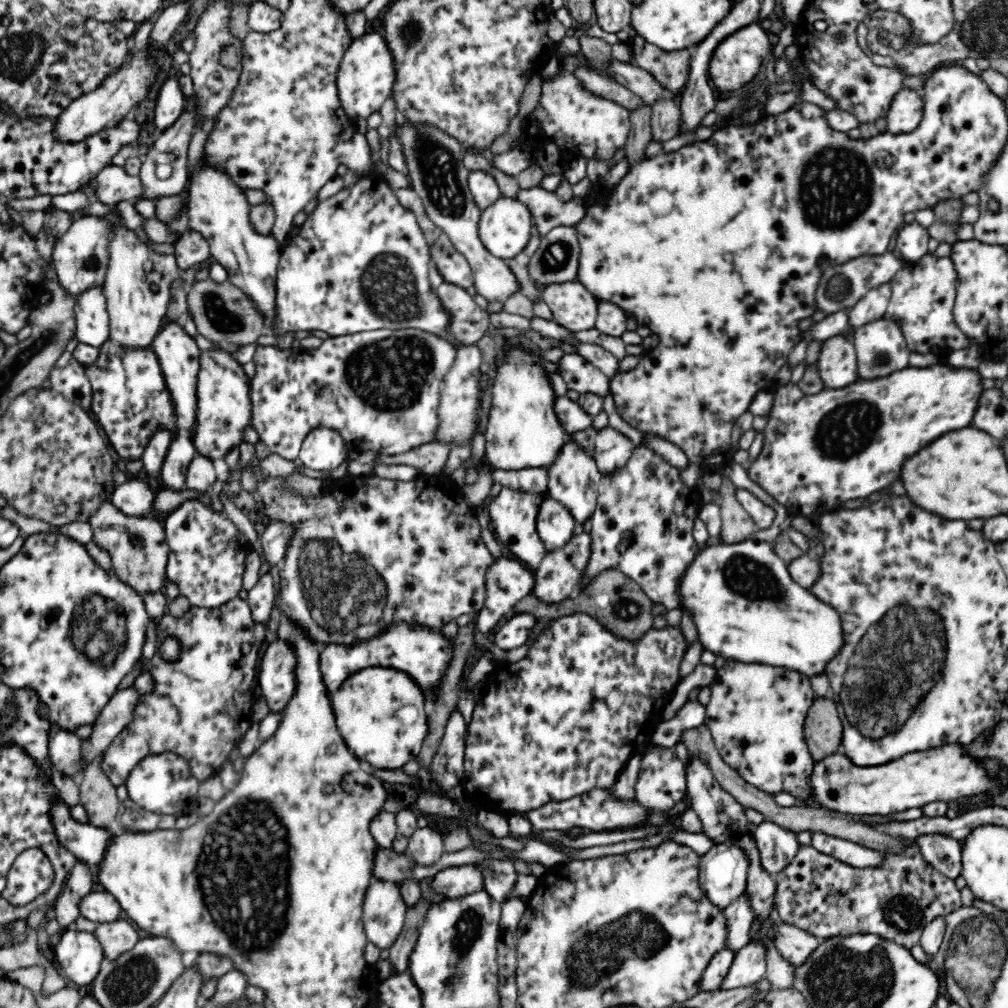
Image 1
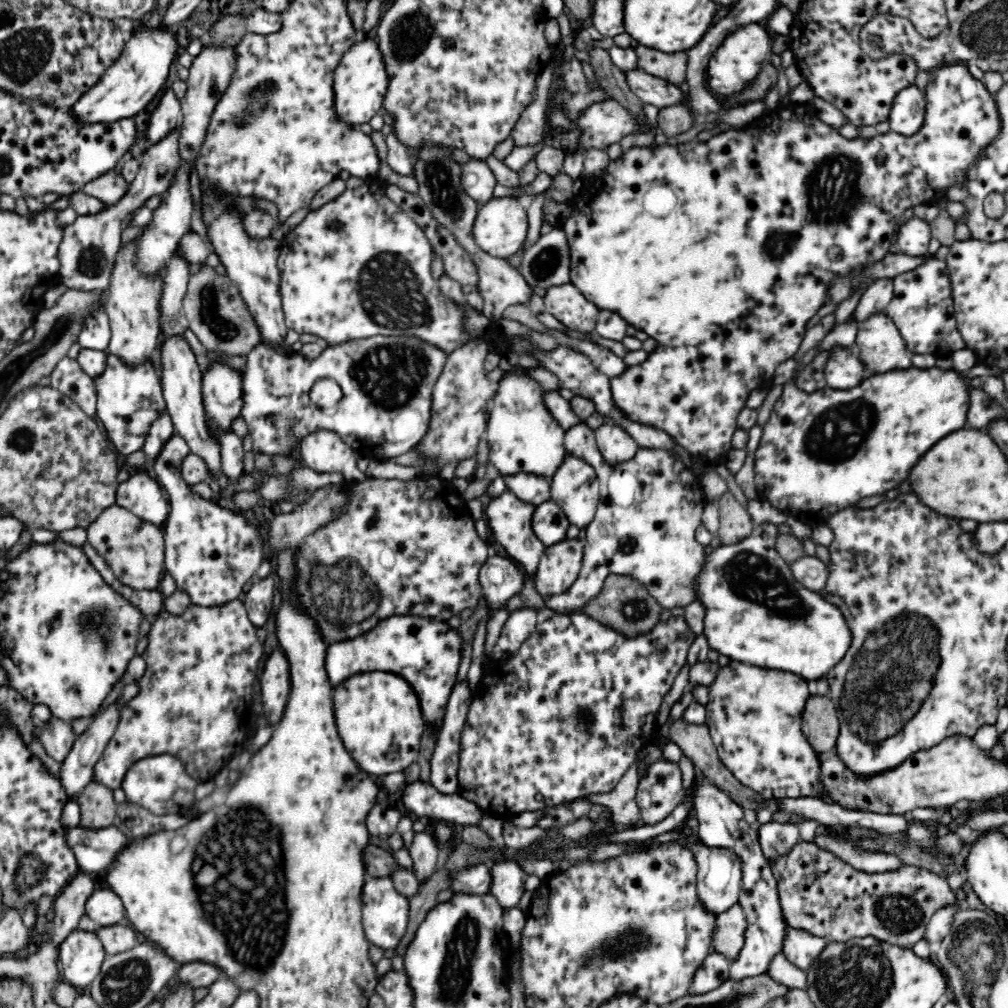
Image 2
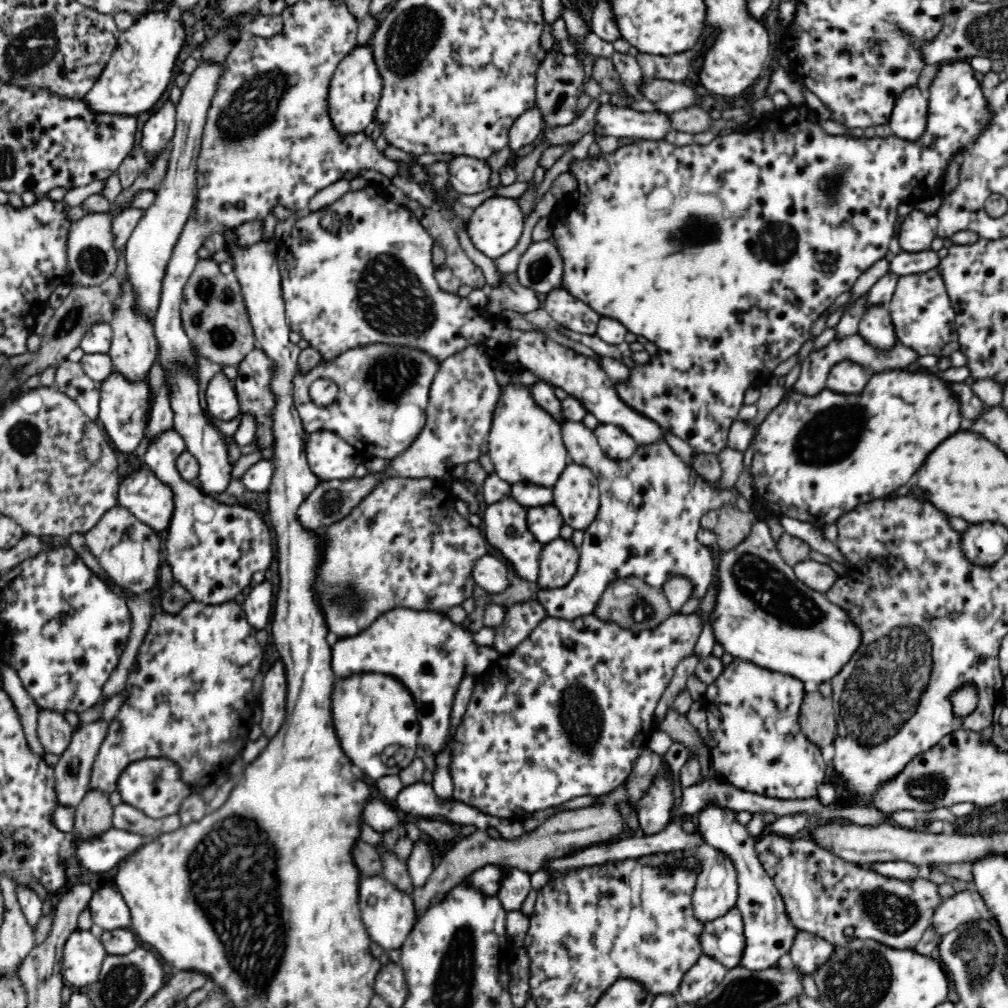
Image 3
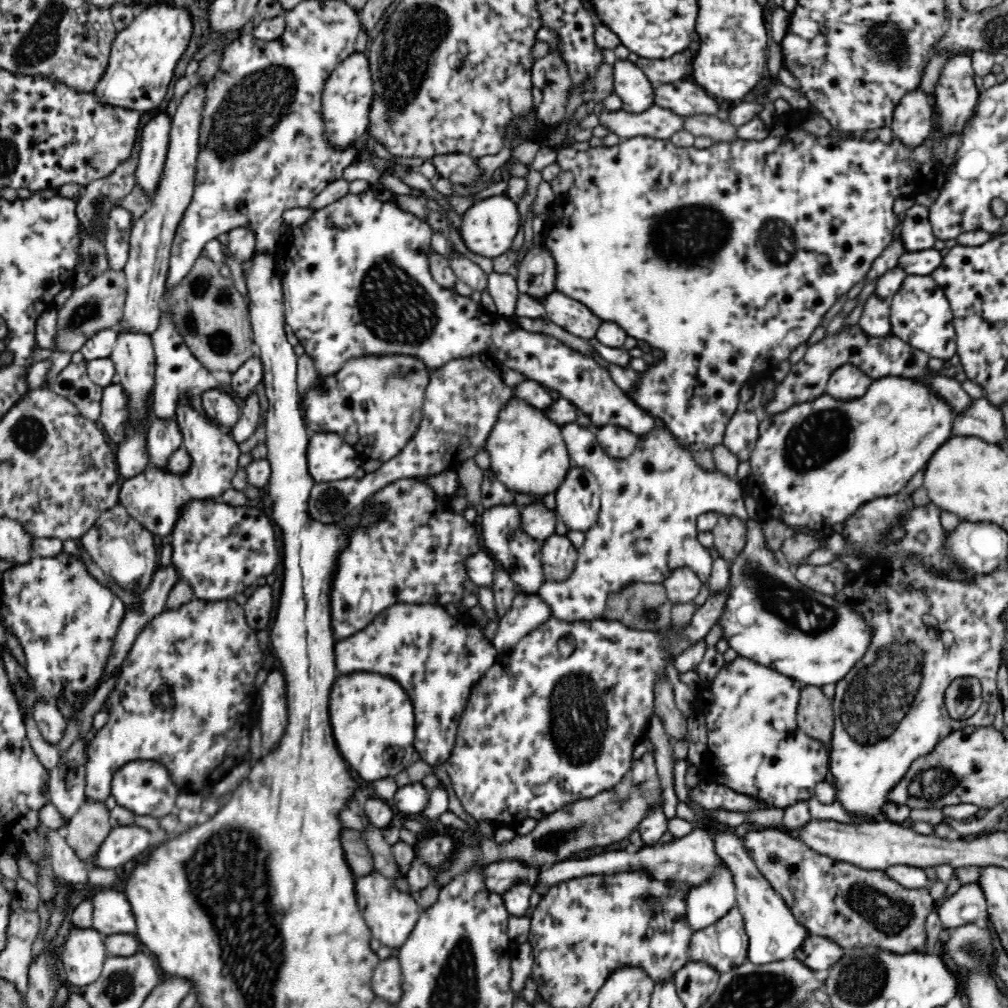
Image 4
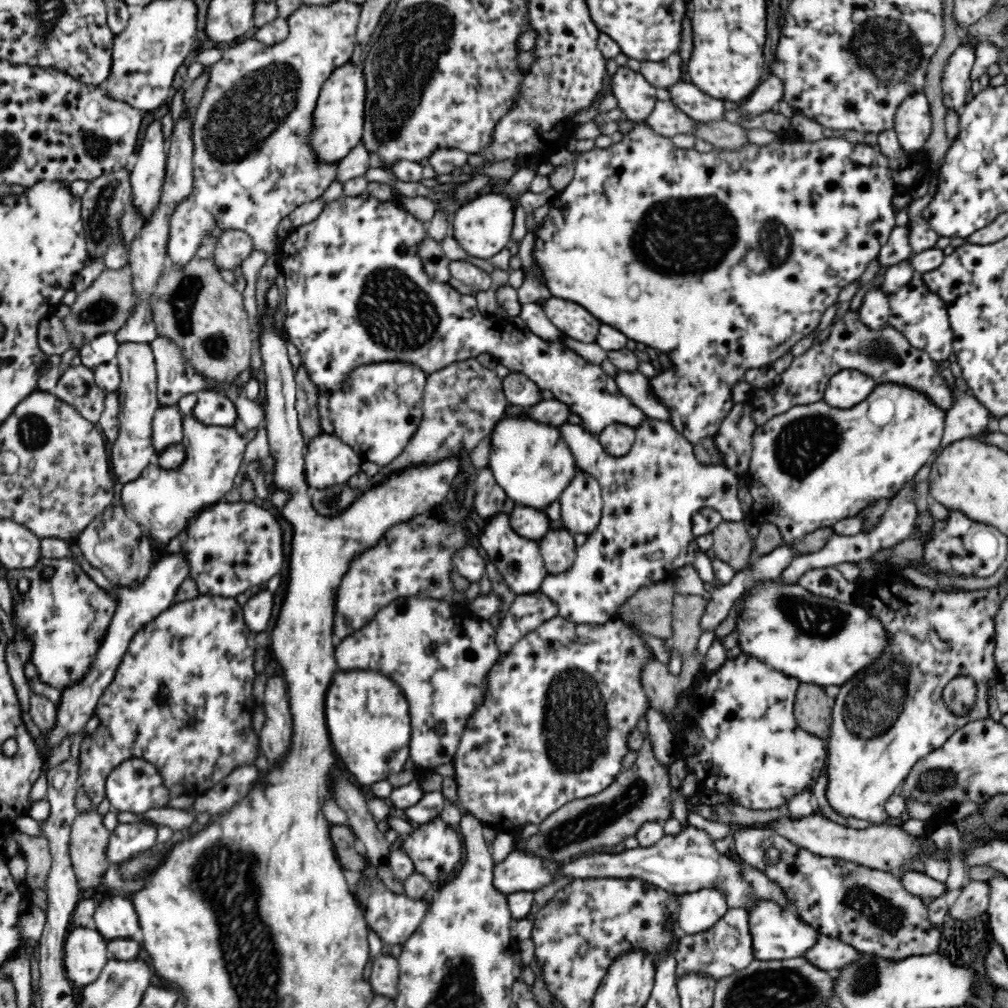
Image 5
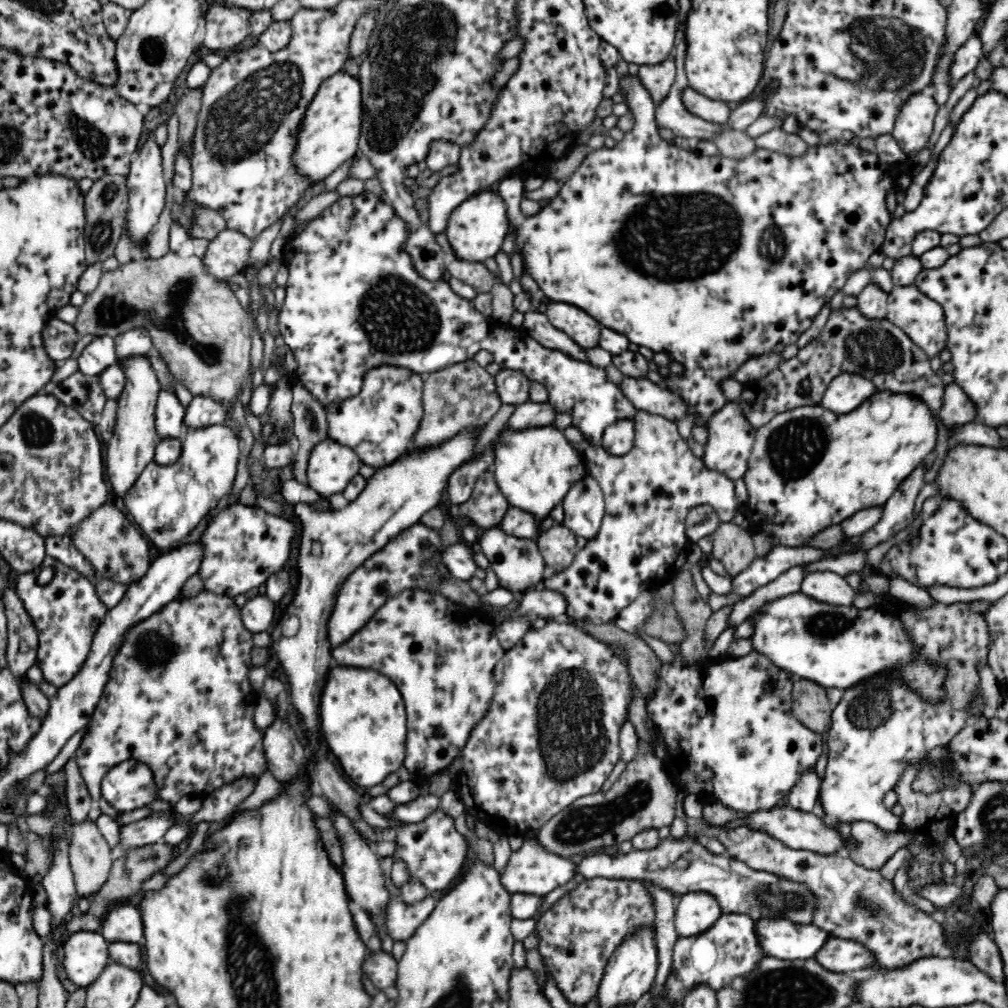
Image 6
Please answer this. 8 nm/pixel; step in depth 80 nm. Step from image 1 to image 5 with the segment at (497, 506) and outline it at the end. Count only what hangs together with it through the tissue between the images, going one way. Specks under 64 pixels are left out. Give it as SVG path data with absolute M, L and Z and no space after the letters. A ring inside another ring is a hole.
M506 513L497 514L486 522L480 529L476 542L486 551L487 560L496 566L502 581L516 596L539 590L548 573L539 550L539 544L536 541L523 538L516 531L513 531Z

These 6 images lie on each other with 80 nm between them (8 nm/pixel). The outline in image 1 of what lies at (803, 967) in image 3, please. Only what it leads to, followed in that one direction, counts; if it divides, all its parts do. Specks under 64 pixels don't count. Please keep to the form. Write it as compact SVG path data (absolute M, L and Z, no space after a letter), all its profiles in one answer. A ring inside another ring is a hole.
M785 923L776 926L776 936L772 941L782 959L794 967L804 966L804 962L808 962L812 952L822 942L820 938L806 933L806 930Z

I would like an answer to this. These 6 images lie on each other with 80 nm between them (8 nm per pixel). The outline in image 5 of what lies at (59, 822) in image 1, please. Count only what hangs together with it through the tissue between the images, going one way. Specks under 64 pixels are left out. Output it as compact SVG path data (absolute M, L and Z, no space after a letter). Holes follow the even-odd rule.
M148 821L118 823L109 836L107 857L113 864L119 864L158 845L156 837L158 824Z

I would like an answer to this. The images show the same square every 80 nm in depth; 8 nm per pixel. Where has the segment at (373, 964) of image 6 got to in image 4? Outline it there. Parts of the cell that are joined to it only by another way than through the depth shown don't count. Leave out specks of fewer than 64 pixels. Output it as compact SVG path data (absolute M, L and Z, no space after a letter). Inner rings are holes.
M398 958L382 960L372 971L371 985L376 996L396 1005L402 996L402 973Z

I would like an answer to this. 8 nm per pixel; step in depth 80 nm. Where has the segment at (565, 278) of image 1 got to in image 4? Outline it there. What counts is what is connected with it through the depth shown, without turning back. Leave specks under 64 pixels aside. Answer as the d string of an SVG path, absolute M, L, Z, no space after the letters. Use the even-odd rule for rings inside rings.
M537 244L527 251L517 271L519 294L530 295L542 301L551 292L554 292L556 265L554 265L554 259L546 247Z

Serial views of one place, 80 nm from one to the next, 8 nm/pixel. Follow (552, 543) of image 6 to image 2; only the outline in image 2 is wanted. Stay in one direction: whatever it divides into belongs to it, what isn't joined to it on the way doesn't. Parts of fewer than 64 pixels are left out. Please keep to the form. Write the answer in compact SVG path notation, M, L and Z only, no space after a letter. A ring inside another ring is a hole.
M566 540L547 547L534 574L536 590L542 596L562 594L574 584L581 570L585 542Z

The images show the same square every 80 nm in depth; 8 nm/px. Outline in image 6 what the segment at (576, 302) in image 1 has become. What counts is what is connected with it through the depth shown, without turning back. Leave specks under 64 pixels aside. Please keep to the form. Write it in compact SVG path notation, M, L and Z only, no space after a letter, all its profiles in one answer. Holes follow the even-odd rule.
M551 302L545 315L554 327L568 334L584 350L599 346L602 326L584 310L578 310L576 306L568 306L564 302Z

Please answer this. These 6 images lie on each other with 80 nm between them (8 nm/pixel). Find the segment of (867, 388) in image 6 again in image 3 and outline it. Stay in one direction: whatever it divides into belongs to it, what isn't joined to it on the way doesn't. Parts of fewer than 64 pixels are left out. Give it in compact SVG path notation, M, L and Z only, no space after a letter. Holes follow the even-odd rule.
M842 361L830 369L825 388L838 394L860 394L868 381L862 366Z

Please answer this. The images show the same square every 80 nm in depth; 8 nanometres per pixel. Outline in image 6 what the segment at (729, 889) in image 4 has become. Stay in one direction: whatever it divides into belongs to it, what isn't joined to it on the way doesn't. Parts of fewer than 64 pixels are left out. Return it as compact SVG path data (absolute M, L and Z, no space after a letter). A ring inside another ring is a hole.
M705 892L684 894L675 910L675 930L679 938L690 938L709 930L722 915L718 902Z

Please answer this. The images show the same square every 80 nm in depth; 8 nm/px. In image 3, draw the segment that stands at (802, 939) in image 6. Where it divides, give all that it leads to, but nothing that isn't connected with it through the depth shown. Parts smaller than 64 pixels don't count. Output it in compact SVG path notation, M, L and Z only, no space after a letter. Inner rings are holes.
M706 807L695 817L696 832L734 863L738 881L736 908L741 913L746 936L746 948L741 964L750 970L763 970L776 965L784 954L790 953L800 930L790 921L784 900L754 851L754 837L746 830L746 825L734 821L734 814L734 811L728 809Z

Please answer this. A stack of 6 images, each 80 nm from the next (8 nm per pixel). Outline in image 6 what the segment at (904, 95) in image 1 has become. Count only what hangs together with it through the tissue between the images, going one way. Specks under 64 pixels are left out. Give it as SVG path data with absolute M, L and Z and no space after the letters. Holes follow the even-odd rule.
M928 91L908 97L901 106L892 129L892 136L908 156L920 152L932 134L938 104Z

